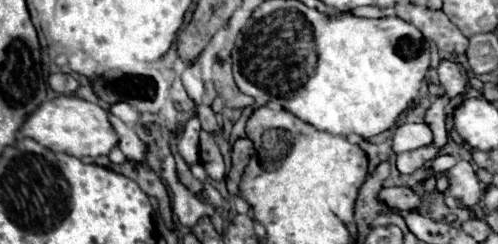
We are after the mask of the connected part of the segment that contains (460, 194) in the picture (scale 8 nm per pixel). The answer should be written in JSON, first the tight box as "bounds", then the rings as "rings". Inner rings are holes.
{"bounds":[446,160,482,206],"rings":[[[466,160],[456,162],[456,166],[446,172],[446,176],[450,180],[452,198],[460,198],[466,206],[478,204],[478,200],[482,196],[482,188],[480,188],[480,180],[470,162],[466,162]]]}

